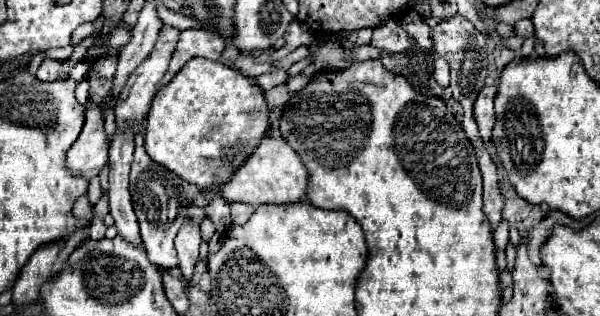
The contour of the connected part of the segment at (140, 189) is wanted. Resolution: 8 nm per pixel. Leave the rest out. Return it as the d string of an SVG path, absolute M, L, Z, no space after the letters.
M138 134L134 138L136 150L134 150L134 160L132 160L132 172L130 172L130 194L132 194L132 204L134 212L140 222L140 232L142 232L142 242L148 252L148 260L158 266L158 268L174 268L178 264L176 250L174 250L174 238L180 230L180 226L186 220L186 208L188 200L182 190L182 180L170 172L168 168L156 164L144 150L144 136Z

